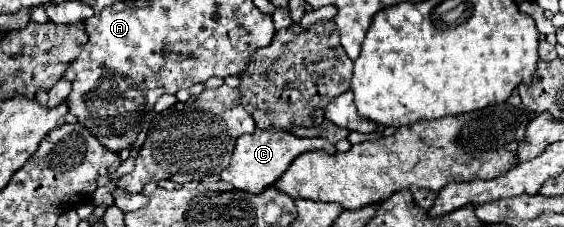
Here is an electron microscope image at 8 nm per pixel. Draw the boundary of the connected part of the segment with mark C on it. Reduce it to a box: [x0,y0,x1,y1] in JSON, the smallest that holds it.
[221,130,337,194]

